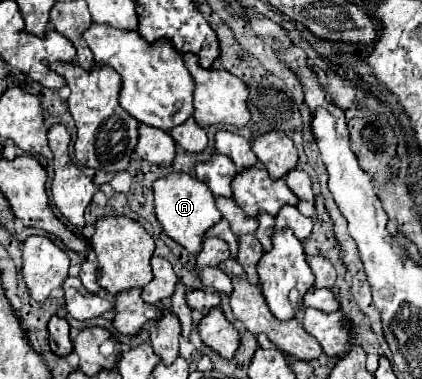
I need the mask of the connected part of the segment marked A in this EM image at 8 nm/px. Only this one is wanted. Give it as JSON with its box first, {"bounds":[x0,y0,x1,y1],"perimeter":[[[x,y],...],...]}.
{"bounds":[153,172,223,254],"perimeter":[[[185,172],[169,174],[153,184],[155,192],[155,216],[163,226],[163,232],[181,244],[189,254],[199,254],[203,248],[203,234],[215,226],[223,216],[215,206],[215,196],[205,184]]]}

